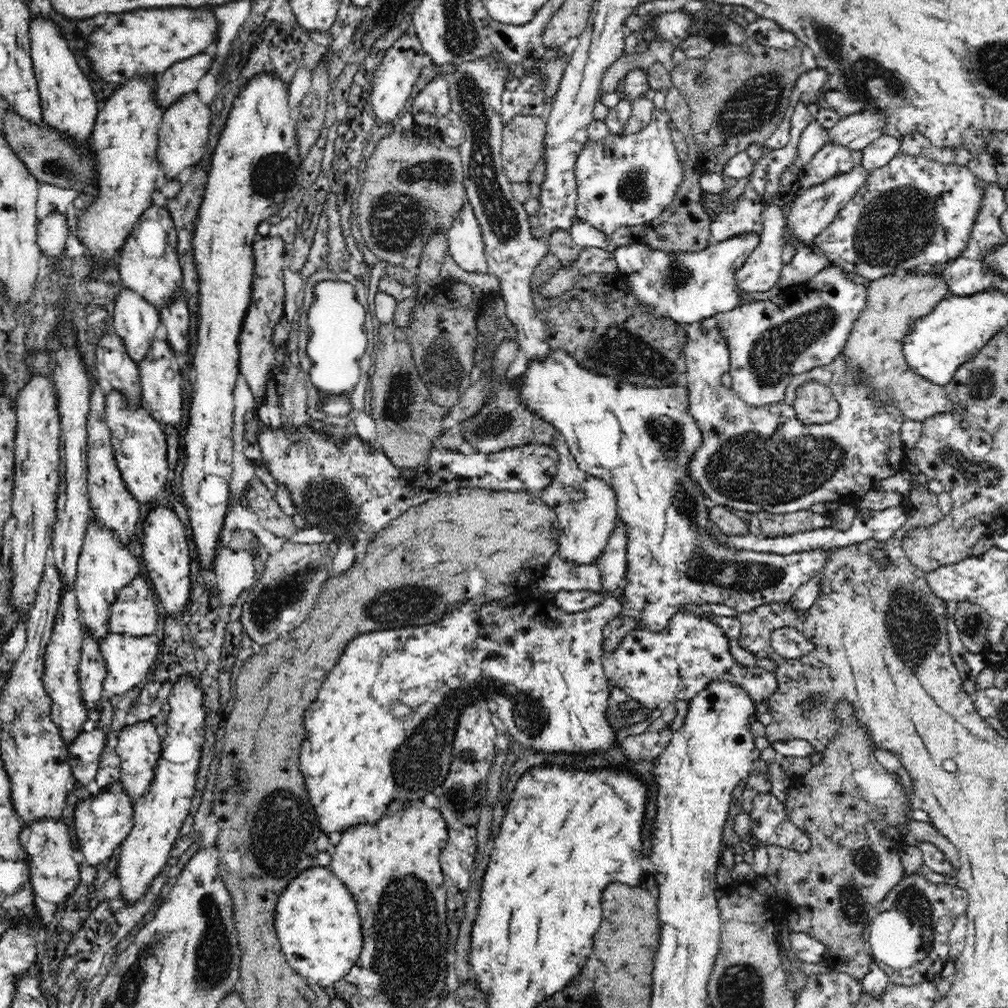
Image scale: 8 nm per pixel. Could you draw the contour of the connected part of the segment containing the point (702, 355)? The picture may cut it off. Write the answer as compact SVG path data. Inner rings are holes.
M712 328L708 334L700 334L686 344L687 372L685 386L689 394L689 414L696 418L702 432L702 446L693 454L689 470L697 486L704 490L710 500L730 510L759 513L788 514L808 510L818 502L838 502L842 505L857 505L861 498L876 488L877 484L907 466L908 450L902 443L900 427L905 421L896 405L874 405L866 386L858 385L847 373L847 362L840 353L828 366L818 366L792 380L785 388L785 400L780 404L754 407L736 395L735 390L724 387L720 378L729 372L729 340L722 328ZM809 382L828 386L839 402L838 416L827 423L804 423L797 417L795 390Z

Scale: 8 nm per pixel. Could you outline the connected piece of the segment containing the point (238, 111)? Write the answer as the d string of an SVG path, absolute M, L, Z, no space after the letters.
M272 71L254 75L234 99L226 124L211 154L210 168L202 204L195 221L193 251L198 271L199 324L198 342L194 355L192 404L184 441L185 463L182 473L182 499L192 524L193 542L198 546L202 566L214 566L220 532L227 514L230 482L233 473L234 397L233 390L240 374L239 346L242 324L252 302L255 260L253 255L256 228L272 214L280 212L302 188L303 158L298 155L295 121L288 101L289 86Z

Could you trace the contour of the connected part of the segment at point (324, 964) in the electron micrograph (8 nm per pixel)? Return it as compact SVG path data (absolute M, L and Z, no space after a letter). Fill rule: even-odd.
M318 866L318 868L303 870L298 878L292 879L278 898L274 926L280 938L282 950L288 958L288 964L300 977L310 983L318 984L321 988L342 980L358 960L358 954L362 952L362 922L358 916L356 902L354 898L350 898L350 892L346 890L346 886L329 868Z

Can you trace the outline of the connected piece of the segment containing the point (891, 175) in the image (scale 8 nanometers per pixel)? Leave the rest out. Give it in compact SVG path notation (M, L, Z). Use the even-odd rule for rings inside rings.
M898 153L880 168L870 171L864 186L846 203L836 218L816 237L813 244L847 273L854 272L870 281L915 267L945 266L966 248L974 218L982 206L987 183L978 179L966 165L939 163L923 155Z

